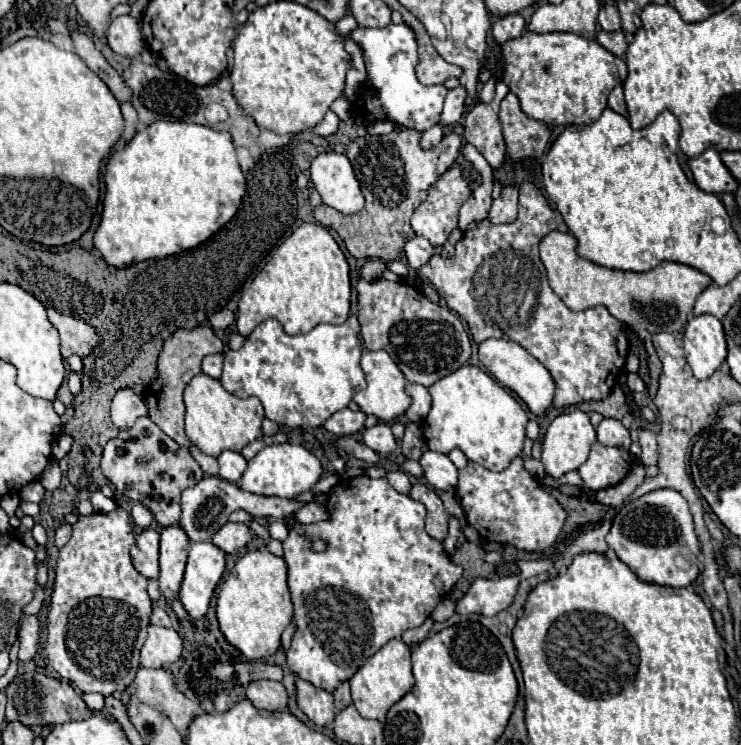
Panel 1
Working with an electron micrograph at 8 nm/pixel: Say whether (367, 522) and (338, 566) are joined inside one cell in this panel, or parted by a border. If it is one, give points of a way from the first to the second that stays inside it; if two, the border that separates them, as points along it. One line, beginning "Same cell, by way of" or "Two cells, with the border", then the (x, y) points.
Same cell, by way of (369, 562), (356, 565)

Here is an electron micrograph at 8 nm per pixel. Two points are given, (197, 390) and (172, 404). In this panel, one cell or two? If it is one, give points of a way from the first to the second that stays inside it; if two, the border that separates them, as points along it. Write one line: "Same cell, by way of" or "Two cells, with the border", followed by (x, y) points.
Two cells, with the border (202, 373), (195, 376), (184, 391), (184, 403), (186, 406), (184, 429), (187, 438), (201, 452), (216, 457)

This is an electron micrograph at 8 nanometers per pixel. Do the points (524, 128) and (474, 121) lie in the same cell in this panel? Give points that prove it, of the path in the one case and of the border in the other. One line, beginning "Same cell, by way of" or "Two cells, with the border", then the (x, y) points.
Two cells, with the border (508, 158), (499, 110), (500, 103), (509, 92)

